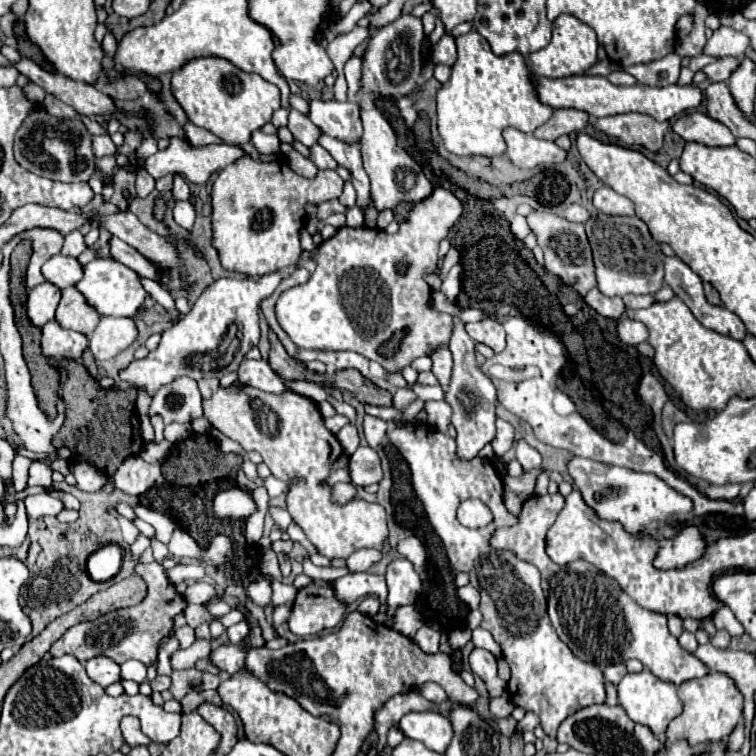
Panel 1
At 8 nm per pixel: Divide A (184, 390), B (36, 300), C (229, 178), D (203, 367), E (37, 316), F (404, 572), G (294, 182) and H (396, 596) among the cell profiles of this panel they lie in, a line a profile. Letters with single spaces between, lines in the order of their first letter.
A
B E
C G
D
F H

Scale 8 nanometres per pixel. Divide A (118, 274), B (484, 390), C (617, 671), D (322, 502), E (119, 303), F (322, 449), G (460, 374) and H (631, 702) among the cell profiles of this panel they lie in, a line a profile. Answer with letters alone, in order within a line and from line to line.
A E
B G
C
D F
H

